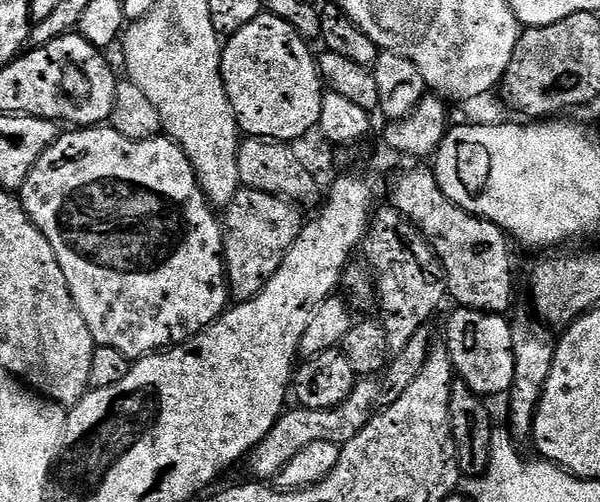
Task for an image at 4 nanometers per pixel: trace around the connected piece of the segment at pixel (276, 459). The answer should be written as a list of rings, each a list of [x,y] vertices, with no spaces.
[[[371,377],[360,378],[353,393],[349,393],[349,397],[345,397],[345,401],[341,401],[341,405],[333,409],[309,411],[305,407],[296,406],[295,411],[284,410],[276,421],[275,428],[256,445],[249,456],[251,471],[255,474],[252,476],[259,481],[274,480],[280,469],[289,465],[289,461],[293,461],[293,457],[297,457],[297,453],[301,453],[305,445],[313,445],[313,441],[329,441],[340,445],[353,441],[353,437],[357,437],[357,433],[365,429],[365,425],[380,406],[381,387],[375,382],[376,380]]]

